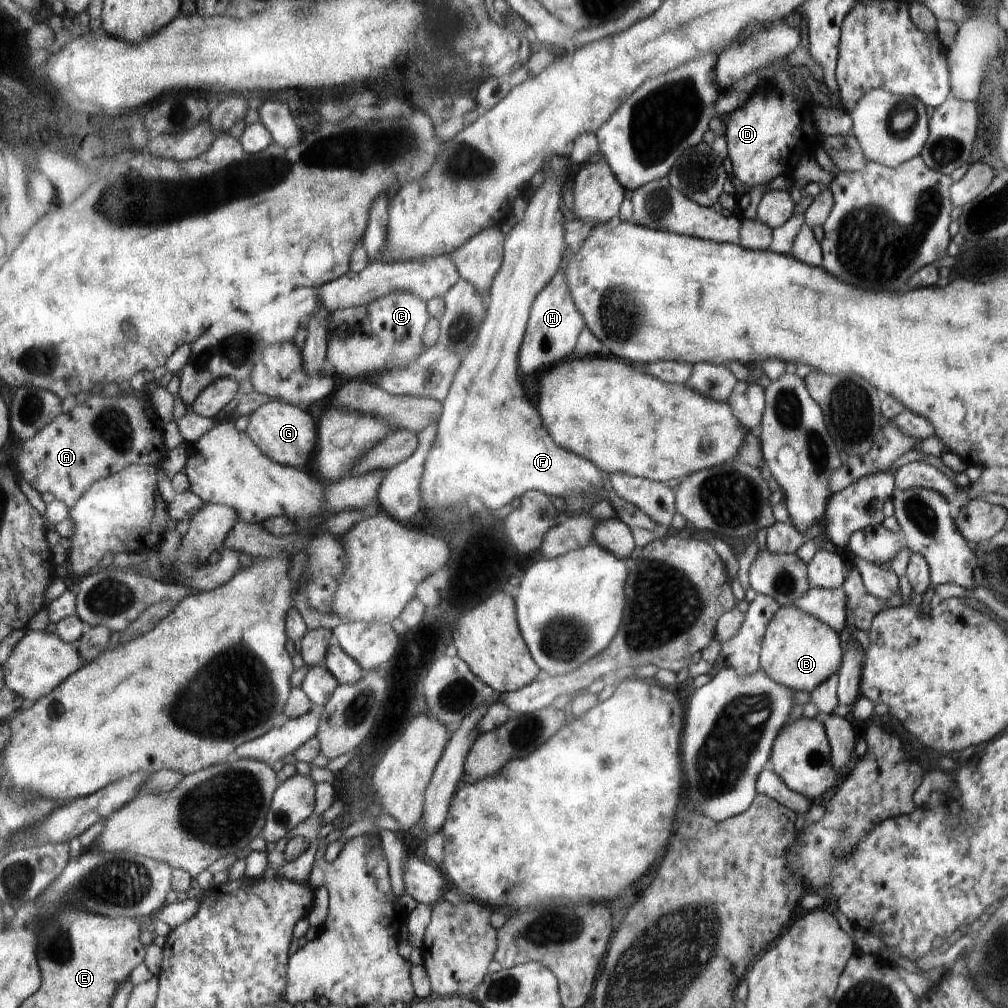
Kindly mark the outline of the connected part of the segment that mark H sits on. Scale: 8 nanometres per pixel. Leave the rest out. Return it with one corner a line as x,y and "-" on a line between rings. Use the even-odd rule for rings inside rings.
561,268
561,272
558,272
553,280
537,294
537,300
533,302
533,308
530,309
528,328
519,358
522,374
526,376
542,368
548,368
552,364
555,366
568,359
568,356
572,356
582,329
588,325
584,315
573,301
564,272
565,268

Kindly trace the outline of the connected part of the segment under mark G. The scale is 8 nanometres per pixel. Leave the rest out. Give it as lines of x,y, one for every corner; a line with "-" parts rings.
272,400
257,408
250,415
250,423
246,432
274,462
291,467
308,468
310,460
312,460
310,454
312,454
316,442
320,442
316,436
316,424
314,424
312,416
306,412
306,408
280,400

